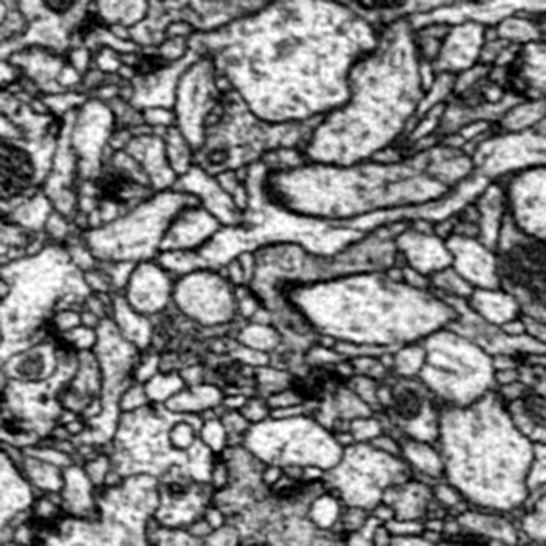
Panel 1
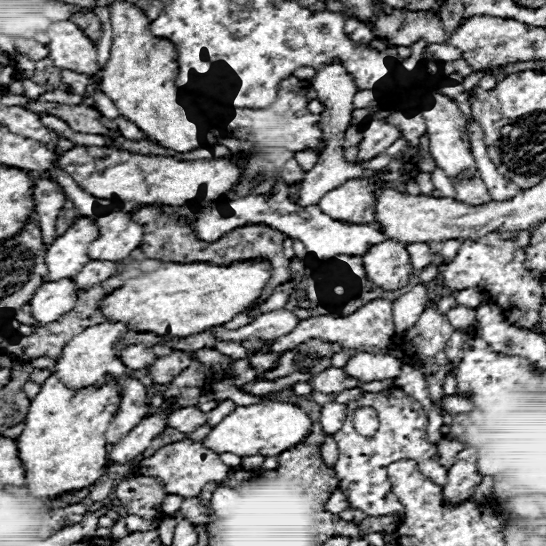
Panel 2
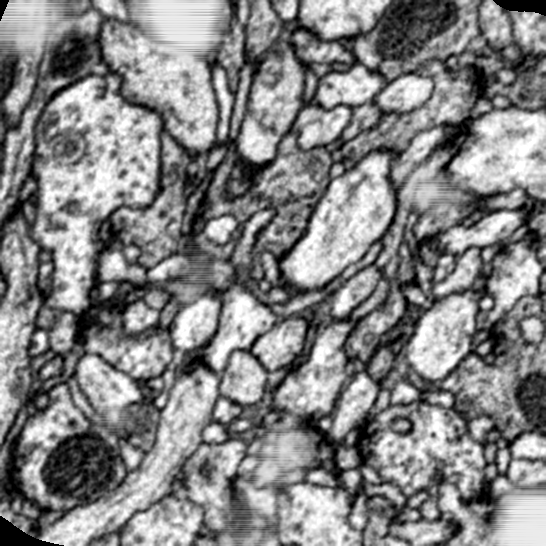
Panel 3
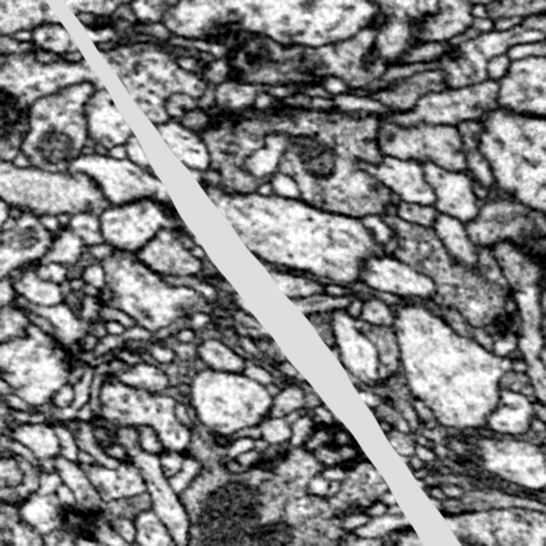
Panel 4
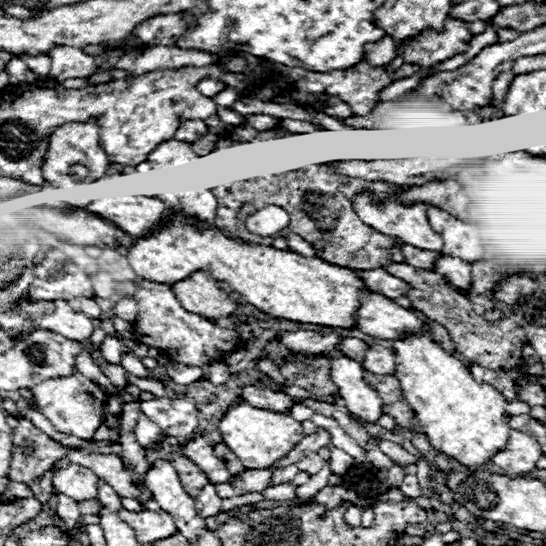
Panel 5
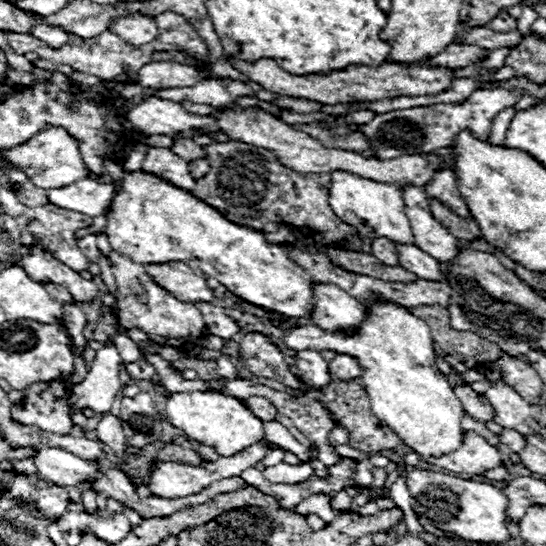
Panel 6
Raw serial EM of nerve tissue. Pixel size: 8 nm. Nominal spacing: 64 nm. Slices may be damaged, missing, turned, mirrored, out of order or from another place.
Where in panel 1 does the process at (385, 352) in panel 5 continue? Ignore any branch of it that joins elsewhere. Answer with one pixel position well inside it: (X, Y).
(407, 363)

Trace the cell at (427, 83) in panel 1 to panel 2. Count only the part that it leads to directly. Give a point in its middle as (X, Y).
(103, 46)

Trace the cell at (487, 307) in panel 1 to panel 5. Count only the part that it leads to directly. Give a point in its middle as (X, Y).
(459, 274)

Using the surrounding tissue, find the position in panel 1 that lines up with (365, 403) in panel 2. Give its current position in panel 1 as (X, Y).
(179, 420)

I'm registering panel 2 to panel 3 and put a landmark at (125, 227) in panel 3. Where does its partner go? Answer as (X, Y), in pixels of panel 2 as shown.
(293, 91)

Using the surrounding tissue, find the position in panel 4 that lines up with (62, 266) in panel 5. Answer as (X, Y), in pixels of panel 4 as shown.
(33, 232)

